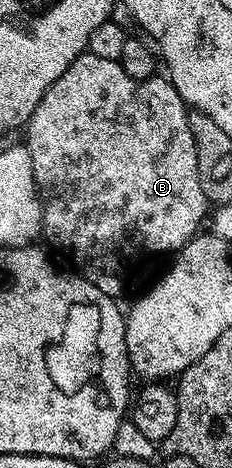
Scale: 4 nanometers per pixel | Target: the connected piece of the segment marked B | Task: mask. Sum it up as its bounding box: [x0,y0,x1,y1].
[24,51,208,298]

